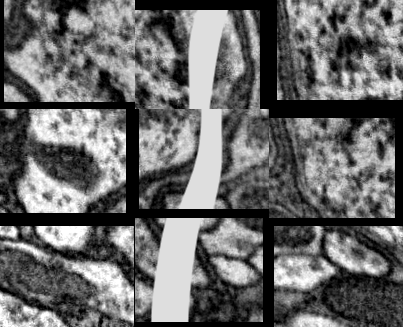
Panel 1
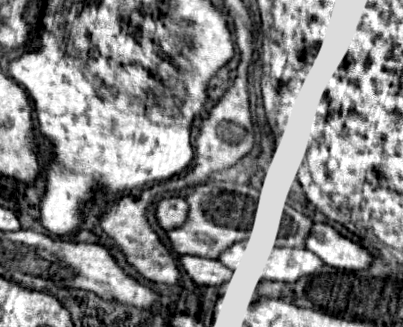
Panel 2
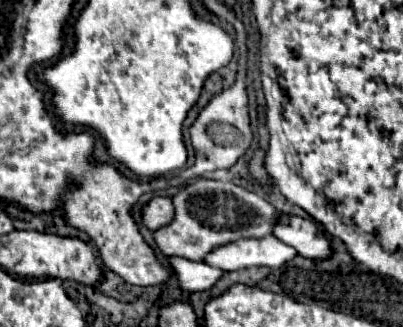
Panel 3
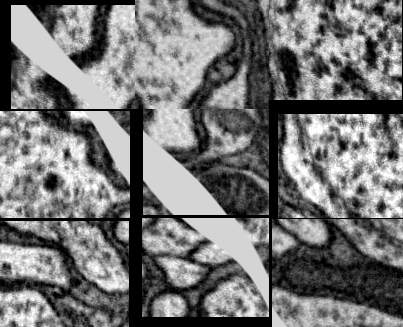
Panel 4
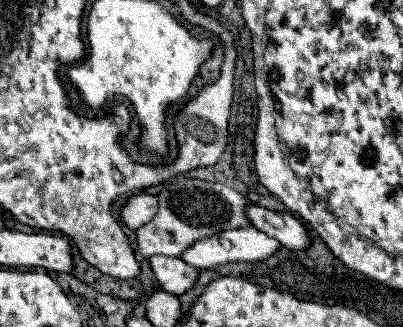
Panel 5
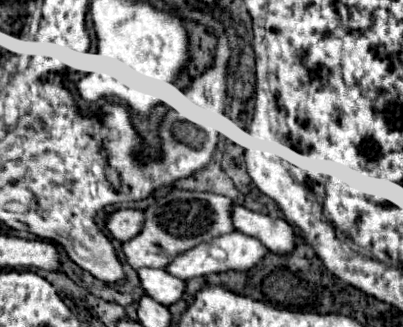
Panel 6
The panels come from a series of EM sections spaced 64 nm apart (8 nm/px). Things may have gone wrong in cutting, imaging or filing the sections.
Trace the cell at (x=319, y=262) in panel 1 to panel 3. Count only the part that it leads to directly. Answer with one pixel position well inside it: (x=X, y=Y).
(x=270, y=252)

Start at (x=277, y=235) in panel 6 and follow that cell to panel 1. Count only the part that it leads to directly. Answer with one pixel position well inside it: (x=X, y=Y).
(x=356, y=257)

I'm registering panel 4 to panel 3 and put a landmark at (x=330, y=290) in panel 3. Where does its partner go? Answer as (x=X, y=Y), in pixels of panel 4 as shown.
(x=344, y=281)

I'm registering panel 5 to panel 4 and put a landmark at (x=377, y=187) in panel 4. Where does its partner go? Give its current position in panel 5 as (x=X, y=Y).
(x=361, y=188)

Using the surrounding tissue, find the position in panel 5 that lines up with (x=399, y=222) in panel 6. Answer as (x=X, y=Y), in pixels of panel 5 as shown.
(x=402, y=213)

